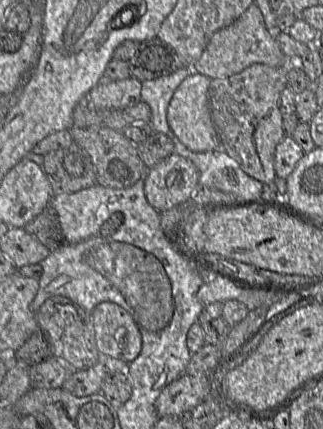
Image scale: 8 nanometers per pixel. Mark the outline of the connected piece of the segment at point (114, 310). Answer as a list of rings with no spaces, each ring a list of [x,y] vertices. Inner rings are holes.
[[[102,302],[91,314],[97,348],[102,356],[128,363],[138,357],[142,349],[142,336],[126,309],[113,302]]]

